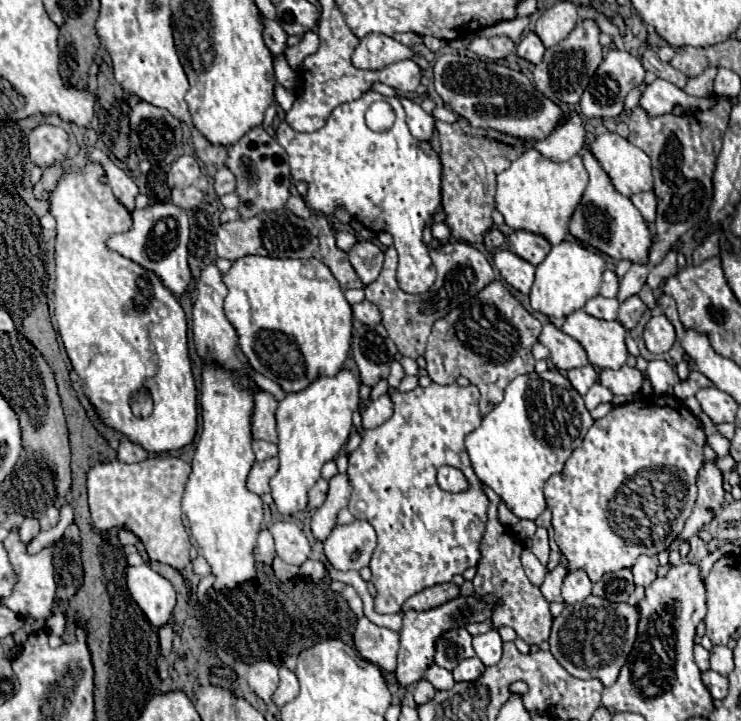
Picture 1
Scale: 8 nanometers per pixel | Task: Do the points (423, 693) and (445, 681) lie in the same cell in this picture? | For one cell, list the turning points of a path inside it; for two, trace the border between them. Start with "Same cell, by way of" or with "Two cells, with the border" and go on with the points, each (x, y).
Two cells, with the border (424, 679), (427, 679), (433, 685), (433, 688), (435, 688), (436, 691)

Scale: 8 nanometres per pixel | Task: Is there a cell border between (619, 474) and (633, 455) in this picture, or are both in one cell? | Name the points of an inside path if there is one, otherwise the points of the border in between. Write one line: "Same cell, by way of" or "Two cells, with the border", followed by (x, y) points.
Same cell, by way of (613, 454)

